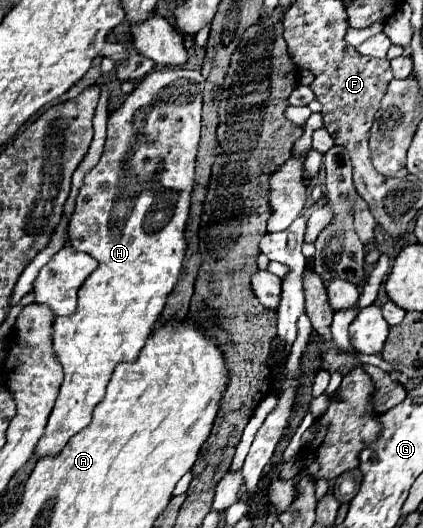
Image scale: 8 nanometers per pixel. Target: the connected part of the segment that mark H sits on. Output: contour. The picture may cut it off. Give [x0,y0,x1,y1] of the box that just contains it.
[36,67,206,459]

